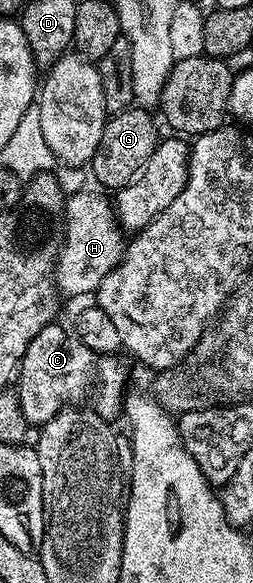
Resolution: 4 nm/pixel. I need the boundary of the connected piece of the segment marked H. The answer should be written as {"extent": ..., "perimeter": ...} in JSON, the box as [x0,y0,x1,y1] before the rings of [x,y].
{"extent":[54,188,126,296],"perimeter":[[[85,188],[77,194],[69,194],[64,204],[62,241],[54,267],[54,285],[64,296],[91,295],[126,253],[126,234],[116,221],[113,199],[107,193],[96,190]]]}

